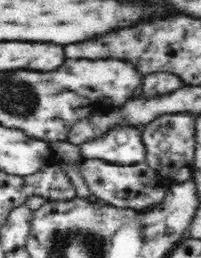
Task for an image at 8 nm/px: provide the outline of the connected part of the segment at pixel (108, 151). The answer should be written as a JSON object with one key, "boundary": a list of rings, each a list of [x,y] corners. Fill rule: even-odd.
{"boundary":[[[127,122],[115,125],[101,137],[77,145],[85,159],[99,159],[109,164],[129,166],[145,161],[145,145],[141,140],[142,127]]]}

